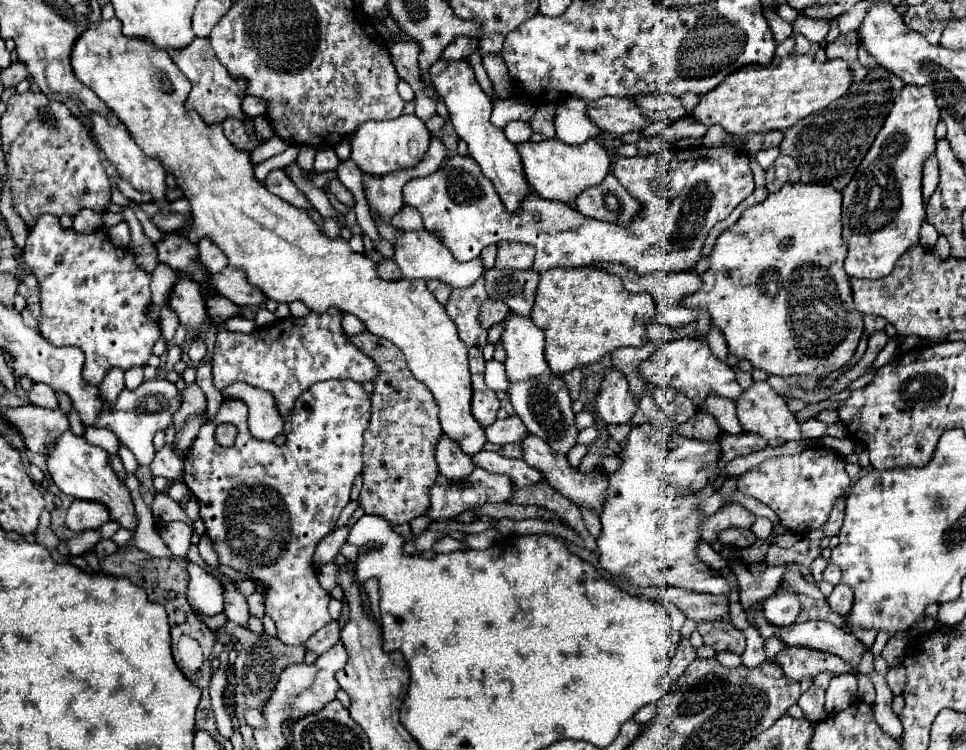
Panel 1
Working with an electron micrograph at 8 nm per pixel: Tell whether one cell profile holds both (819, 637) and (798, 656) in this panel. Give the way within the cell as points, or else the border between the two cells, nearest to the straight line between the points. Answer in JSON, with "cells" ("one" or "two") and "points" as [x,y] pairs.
{"cells":"two","points":[[783,646],[805,647],[825,651],[830,655],[836,655],[836,657],[844,659],[846,663],[849,663],[849,666],[852,666],[854,671]]}

